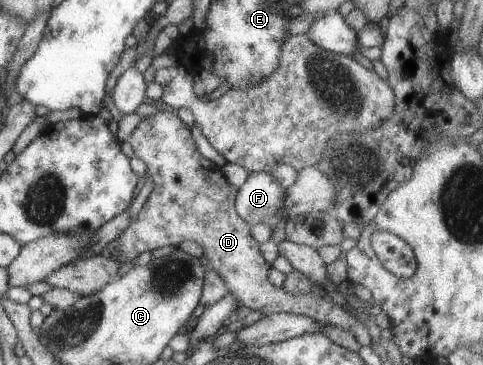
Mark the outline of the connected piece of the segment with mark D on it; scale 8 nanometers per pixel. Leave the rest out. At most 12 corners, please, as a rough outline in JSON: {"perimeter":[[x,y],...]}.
{"perimeter":[[175,110],[127,143],[153,186],[117,262],[195,240],[240,306],[306,316],[371,346],[336,296],[268,282],[237,188]]}

